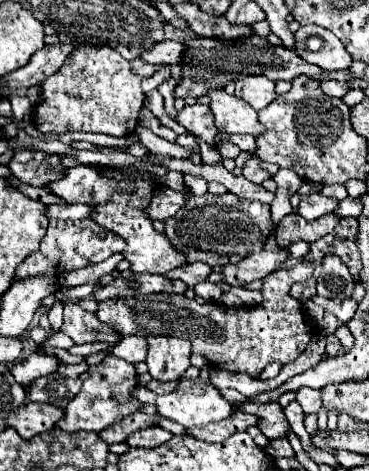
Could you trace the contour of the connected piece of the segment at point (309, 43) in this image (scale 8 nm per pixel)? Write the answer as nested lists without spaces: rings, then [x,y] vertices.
[[[302,25],[296,31],[296,53],[326,71],[348,69],[352,59],[342,41],[320,25]]]

